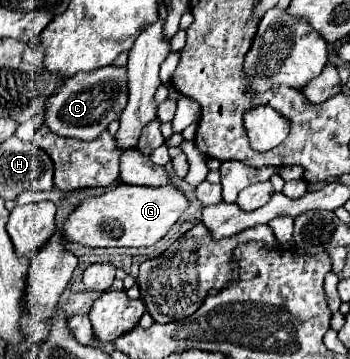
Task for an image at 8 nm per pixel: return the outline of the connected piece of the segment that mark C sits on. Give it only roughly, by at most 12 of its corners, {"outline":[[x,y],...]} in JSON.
{"outline":[[127,69],[65,79],[45,125],[97,139],[127,105]]}

